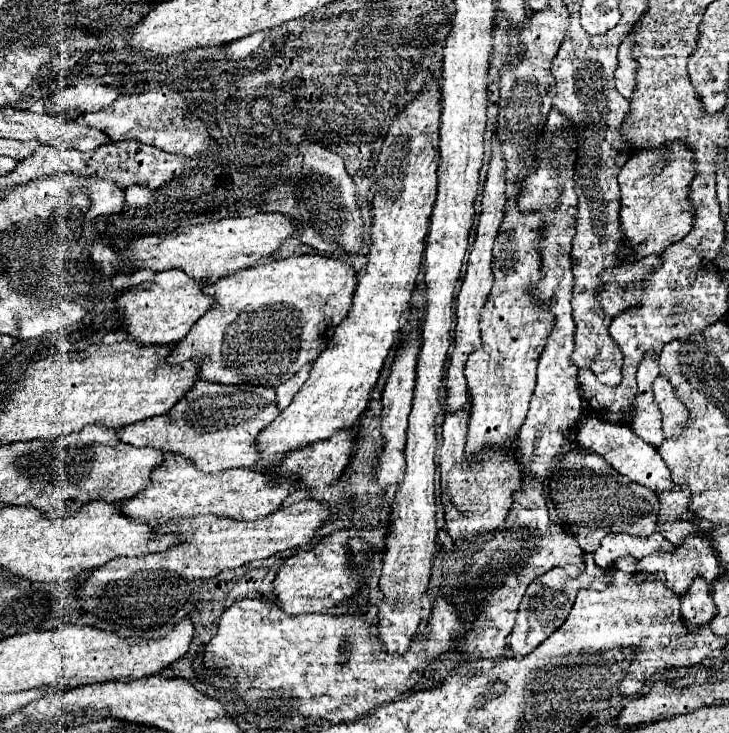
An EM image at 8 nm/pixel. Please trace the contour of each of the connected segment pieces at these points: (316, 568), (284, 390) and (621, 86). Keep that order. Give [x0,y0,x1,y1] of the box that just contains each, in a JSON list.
[[271,529,387,615],[275,363,311,409],[615,35,637,101]]

